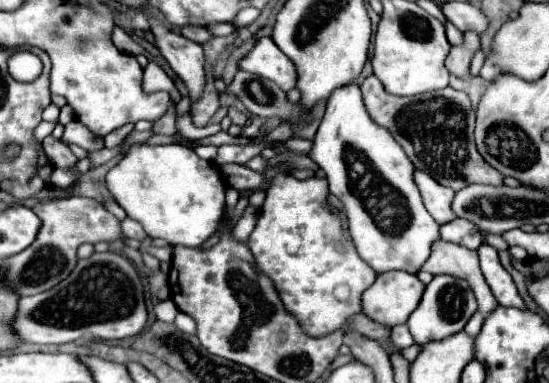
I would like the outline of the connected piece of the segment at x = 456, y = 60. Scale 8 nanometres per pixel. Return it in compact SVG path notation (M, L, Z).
M465 31L463 33L463 43L455 45L445 61L449 73L457 75L457 77L469 77L469 63L473 59L473 55L479 49L479 35L475 31Z

